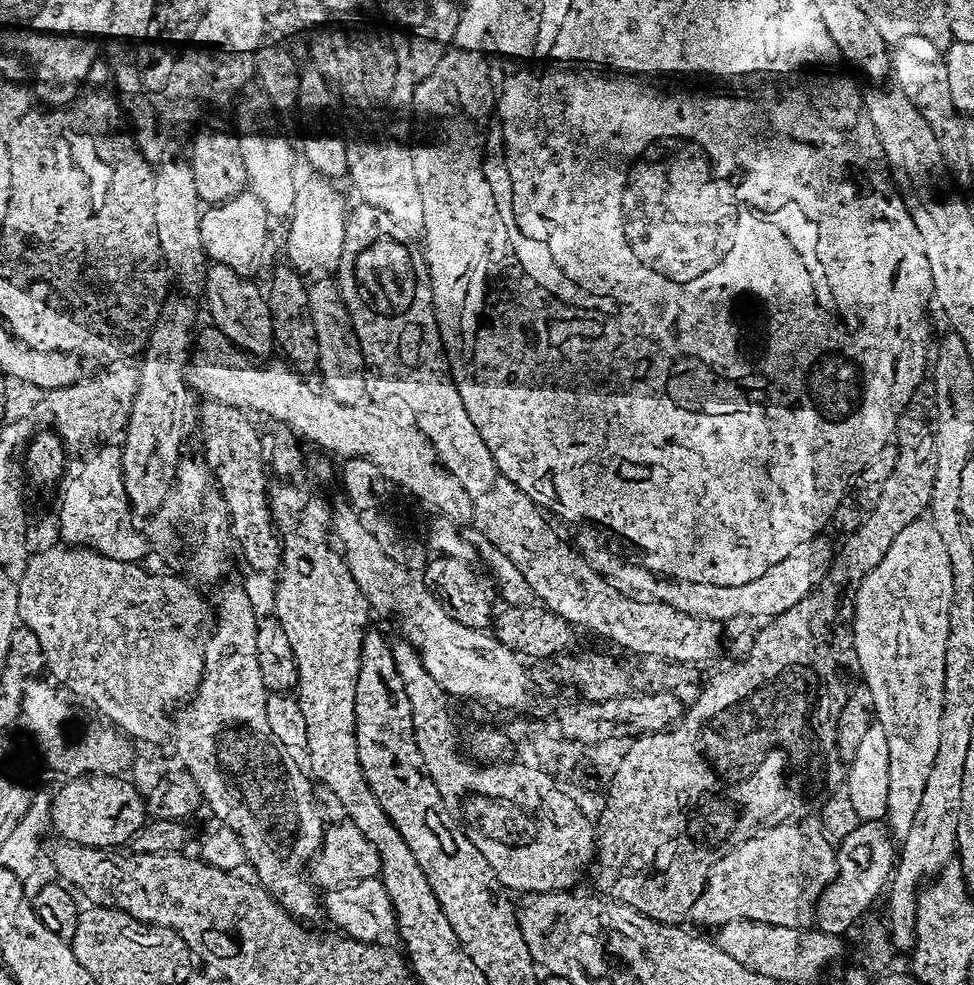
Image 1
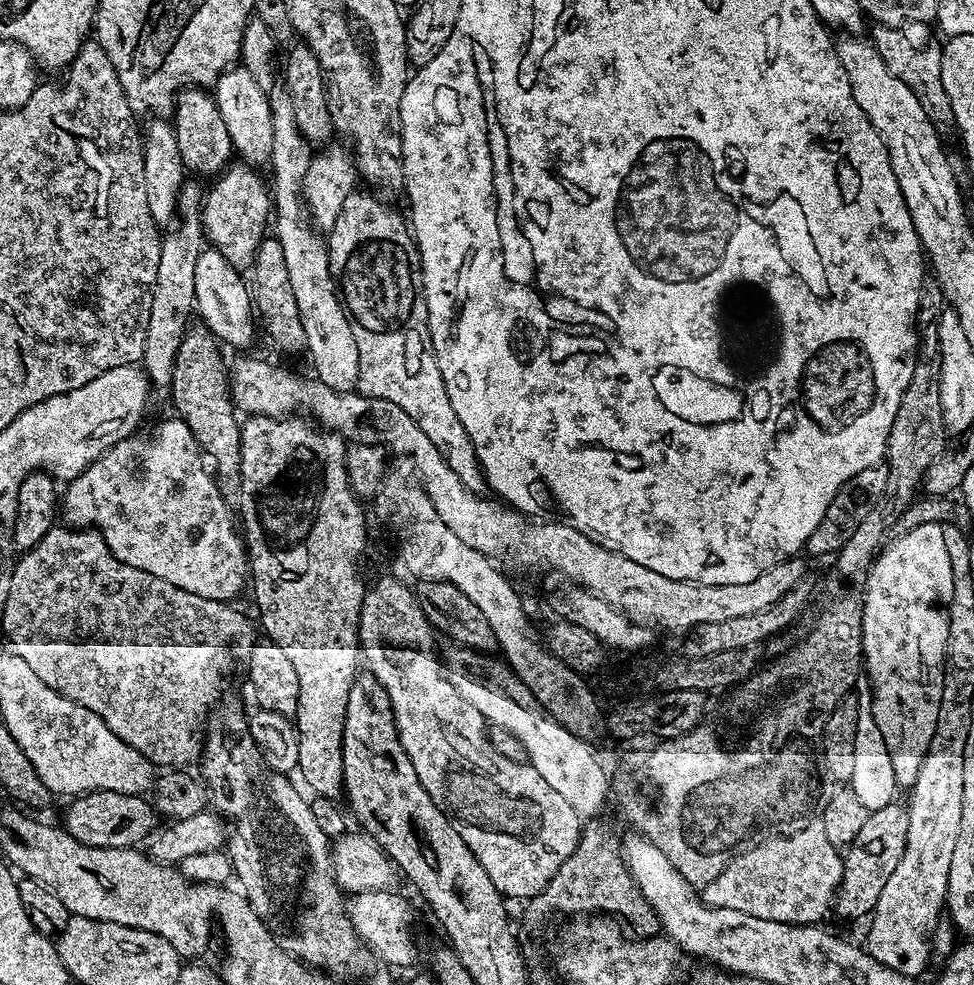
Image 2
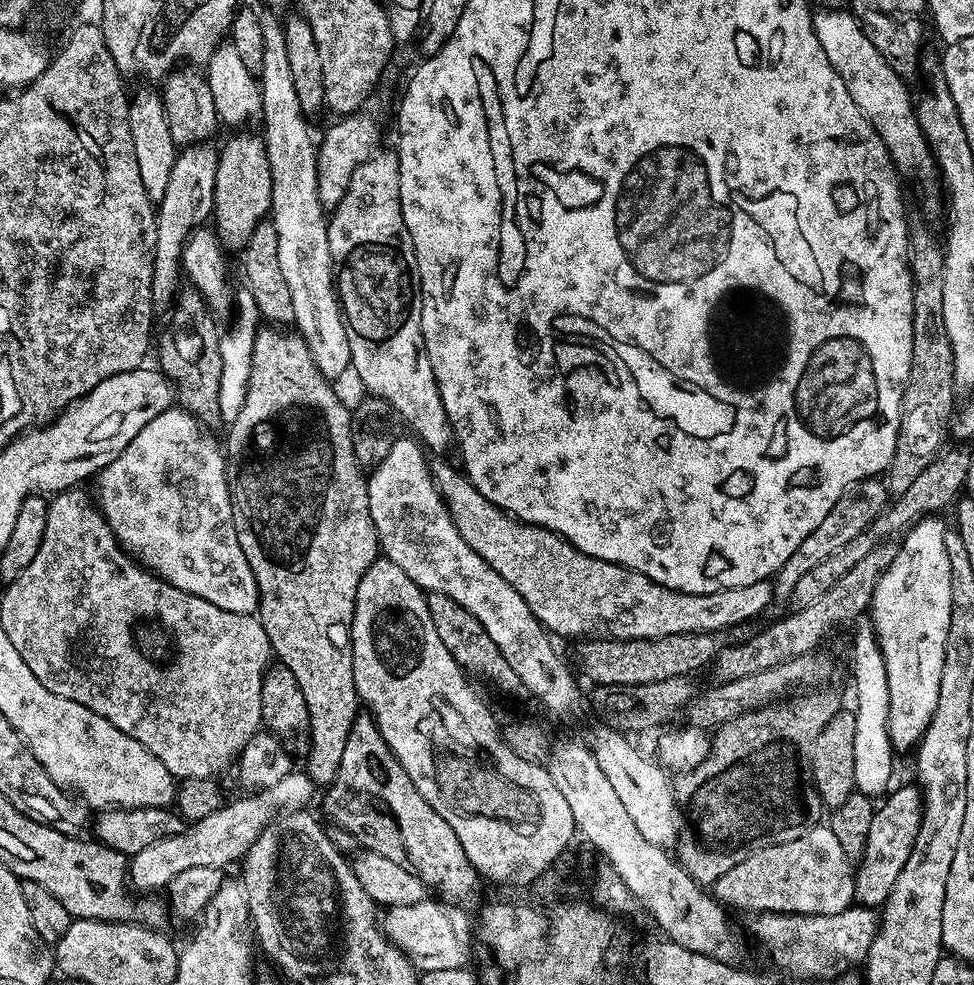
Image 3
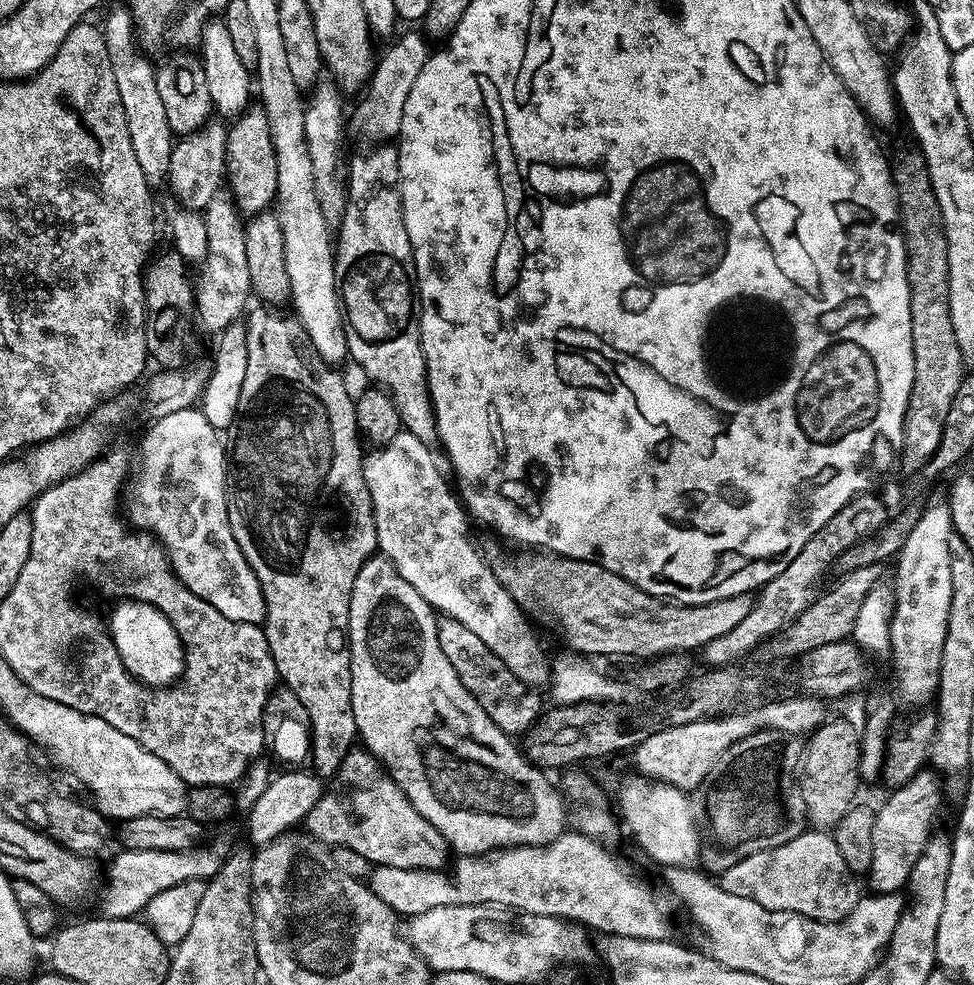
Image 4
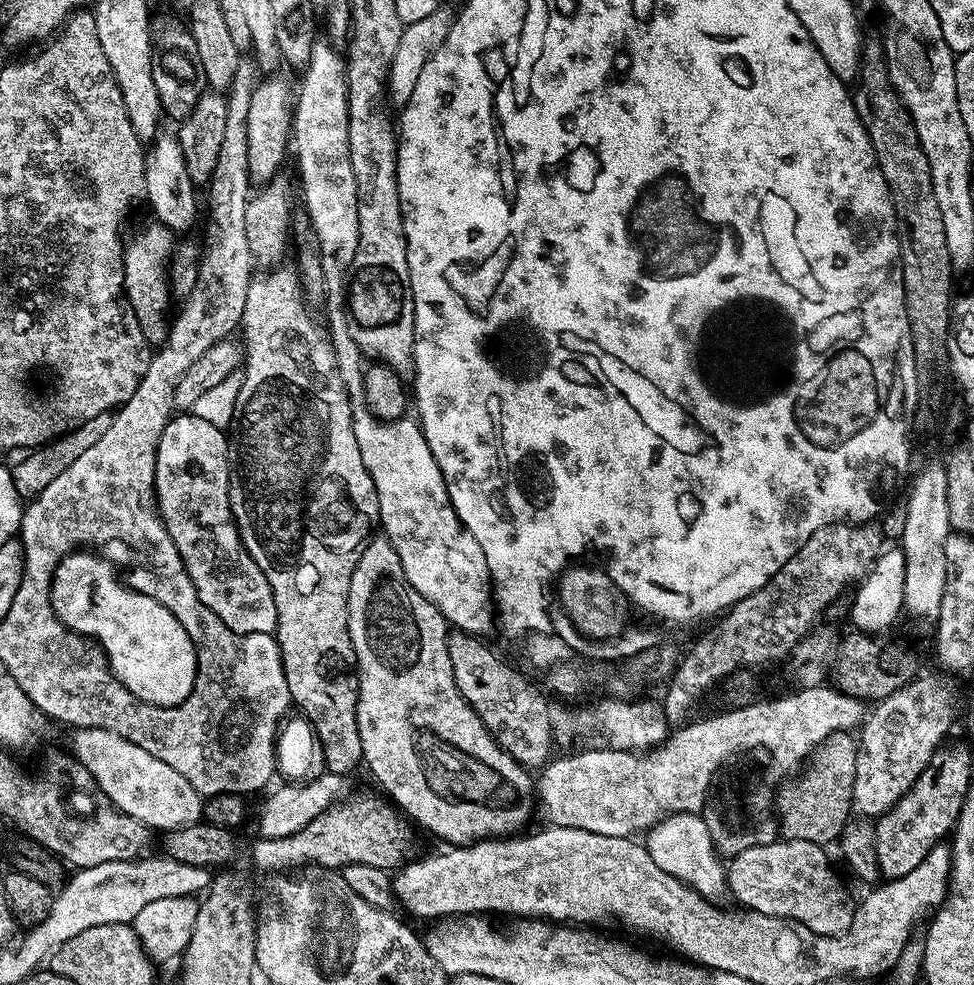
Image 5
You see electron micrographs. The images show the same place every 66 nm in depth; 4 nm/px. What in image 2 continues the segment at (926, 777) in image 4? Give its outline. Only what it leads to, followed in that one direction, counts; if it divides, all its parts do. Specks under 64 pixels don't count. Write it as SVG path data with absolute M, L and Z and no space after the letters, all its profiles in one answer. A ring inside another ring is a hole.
M893 802L882 806L882 810L874 810L868 814L862 830L859 830L858 836L842 856L844 873L834 901L834 912L842 919L856 920L859 916L867 917L872 913L890 874L894 874L906 850L907 830L908 810L903 803Z

